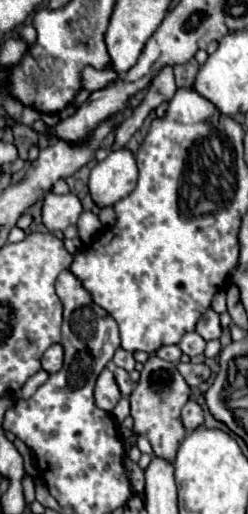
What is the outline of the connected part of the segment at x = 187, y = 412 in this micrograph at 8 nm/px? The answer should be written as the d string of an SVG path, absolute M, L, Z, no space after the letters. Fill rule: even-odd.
M188 402L184 408L182 408L182 424L188 432L196 430L198 426L202 426L204 422L204 412L202 408L196 404L196 402Z

